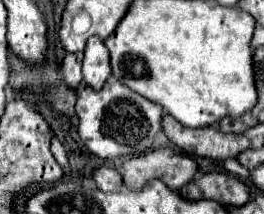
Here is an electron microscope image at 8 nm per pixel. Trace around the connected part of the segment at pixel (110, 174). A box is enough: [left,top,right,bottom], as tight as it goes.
[92,168,122,192]

